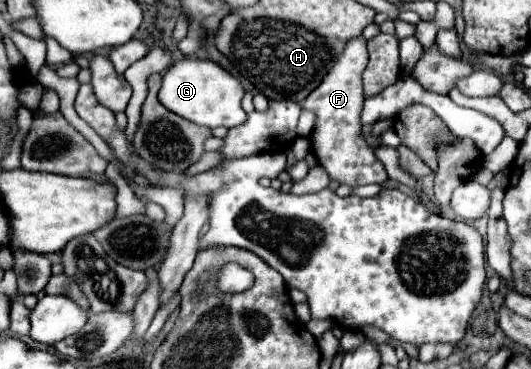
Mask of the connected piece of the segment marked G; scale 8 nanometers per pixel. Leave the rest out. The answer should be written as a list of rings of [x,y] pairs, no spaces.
[[[182,57],[180,61],[172,63],[164,73],[158,99],[166,109],[178,113],[180,117],[196,125],[208,129],[212,127],[230,129],[232,125],[240,125],[242,121],[246,121],[246,113],[242,109],[242,95],[244,95],[242,83],[226,69],[222,69],[218,63],[210,59]]]

